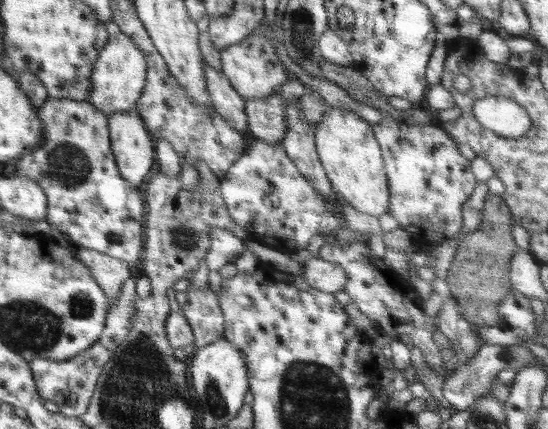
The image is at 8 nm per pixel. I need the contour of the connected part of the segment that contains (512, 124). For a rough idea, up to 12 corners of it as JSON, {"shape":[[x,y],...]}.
{"shape":[[501,96],[479,99],[472,113],[484,128],[521,138],[527,109]]}

